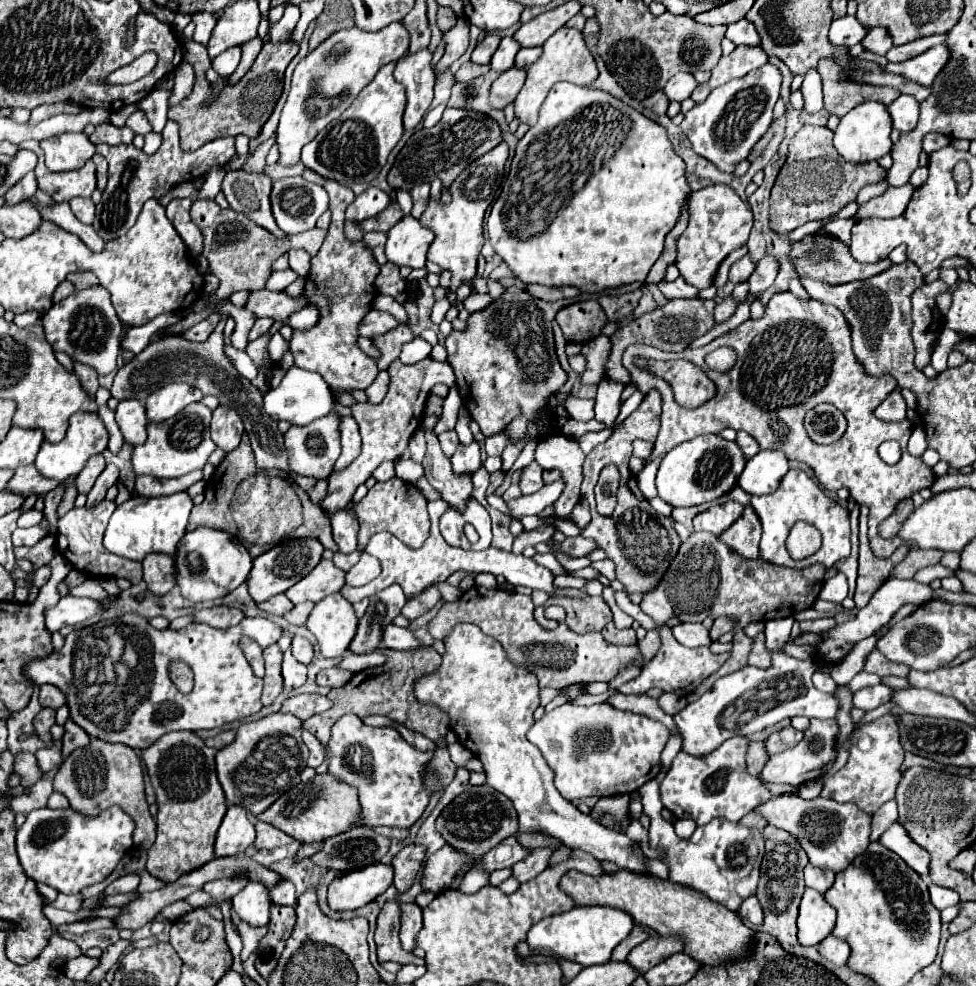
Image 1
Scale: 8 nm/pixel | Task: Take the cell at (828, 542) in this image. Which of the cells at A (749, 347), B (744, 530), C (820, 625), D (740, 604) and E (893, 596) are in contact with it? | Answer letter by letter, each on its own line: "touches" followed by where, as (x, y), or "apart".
A: touches (819, 484)
B: touches (761, 527)
C: apart
D: touches (792, 567)
E: apart

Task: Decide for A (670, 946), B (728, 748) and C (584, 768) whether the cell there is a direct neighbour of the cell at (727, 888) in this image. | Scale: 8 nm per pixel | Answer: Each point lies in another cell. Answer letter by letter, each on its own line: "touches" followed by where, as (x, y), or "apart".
A: apart
B: touches (718, 817)
C: touches (645, 783)

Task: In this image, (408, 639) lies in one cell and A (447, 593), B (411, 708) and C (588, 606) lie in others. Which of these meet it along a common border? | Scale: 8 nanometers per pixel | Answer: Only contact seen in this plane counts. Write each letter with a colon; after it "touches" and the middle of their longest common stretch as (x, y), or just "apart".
A: apart
B: touches (403, 650)
C: apart

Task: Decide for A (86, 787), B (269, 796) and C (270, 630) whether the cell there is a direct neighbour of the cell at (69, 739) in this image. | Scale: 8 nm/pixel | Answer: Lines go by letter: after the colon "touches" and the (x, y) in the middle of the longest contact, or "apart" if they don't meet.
A: touches (77, 748)
B: apart
C: touches (80, 727)

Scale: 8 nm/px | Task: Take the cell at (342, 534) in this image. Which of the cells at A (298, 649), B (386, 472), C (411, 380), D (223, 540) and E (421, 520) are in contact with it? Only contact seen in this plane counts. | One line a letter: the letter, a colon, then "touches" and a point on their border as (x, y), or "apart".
A: apart
B: apart
C: touches (336, 511)
D: apart
E: touches (358, 530)

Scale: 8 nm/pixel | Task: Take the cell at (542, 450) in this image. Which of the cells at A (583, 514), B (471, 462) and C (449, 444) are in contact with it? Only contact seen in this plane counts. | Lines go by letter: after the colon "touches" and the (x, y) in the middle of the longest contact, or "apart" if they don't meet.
A: touches (572, 509)
B: apart
C: apart

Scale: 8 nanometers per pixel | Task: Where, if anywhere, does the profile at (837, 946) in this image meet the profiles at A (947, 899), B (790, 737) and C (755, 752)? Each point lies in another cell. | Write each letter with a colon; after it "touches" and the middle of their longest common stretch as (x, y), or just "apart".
A: apart
B: apart
C: apart

